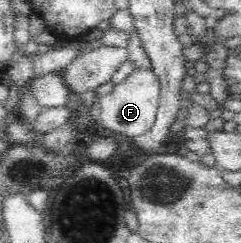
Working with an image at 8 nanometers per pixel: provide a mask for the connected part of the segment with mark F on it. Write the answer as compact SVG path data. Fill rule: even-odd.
M132 63L130 73L118 83L113 83L112 91L107 91L101 101L101 129L122 134L126 137L138 137L148 133L153 127L160 104L161 87L158 74L153 67L140 67Z

